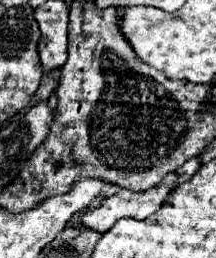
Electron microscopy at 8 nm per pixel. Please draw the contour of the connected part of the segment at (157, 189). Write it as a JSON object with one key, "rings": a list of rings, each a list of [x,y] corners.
{"rings":[[[166,175],[158,185],[154,185],[148,191],[126,191],[120,189],[116,195],[104,199],[104,203],[92,211],[86,211],[80,217],[80,223],[86,229],[106,233],[114,227],[114,223],[122,217],[134,217],[134,219],[146,219],[154,211],[162,207],[162,201],[168,197],[168,193],[174,189],[178,175]]]}

